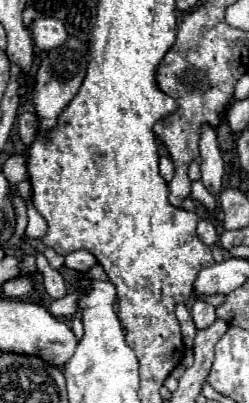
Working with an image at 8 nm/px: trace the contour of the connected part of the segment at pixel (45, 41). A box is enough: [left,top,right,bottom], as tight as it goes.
[32,18,68,50]

